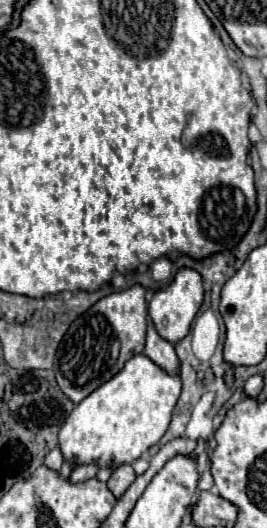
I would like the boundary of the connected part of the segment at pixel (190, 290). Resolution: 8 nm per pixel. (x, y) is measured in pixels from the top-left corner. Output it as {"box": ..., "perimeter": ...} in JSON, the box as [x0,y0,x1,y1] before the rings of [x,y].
{"box":[149,269,203,345],"perimeter":[[[181,269],[165,289],[159,289],[153,295],[153,299],[149,303],[149,319],[155,325],[159,337],[163,337],[165,341],[175,345],[177,341],[181,341],[189,333],[191,321],[197,315],[201,303],[203,303],[201,275],[197,271],[193,271],[193,269]]]}

